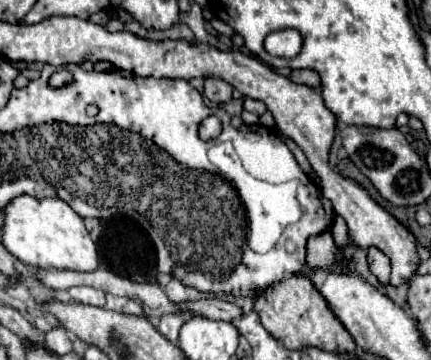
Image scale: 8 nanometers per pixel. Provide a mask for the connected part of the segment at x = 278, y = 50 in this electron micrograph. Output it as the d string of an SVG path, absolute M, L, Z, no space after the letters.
M275 31L265 37L265 51L269 55L277 57L295 57L299 53L299 47L303 45L303 39L297 31Z

